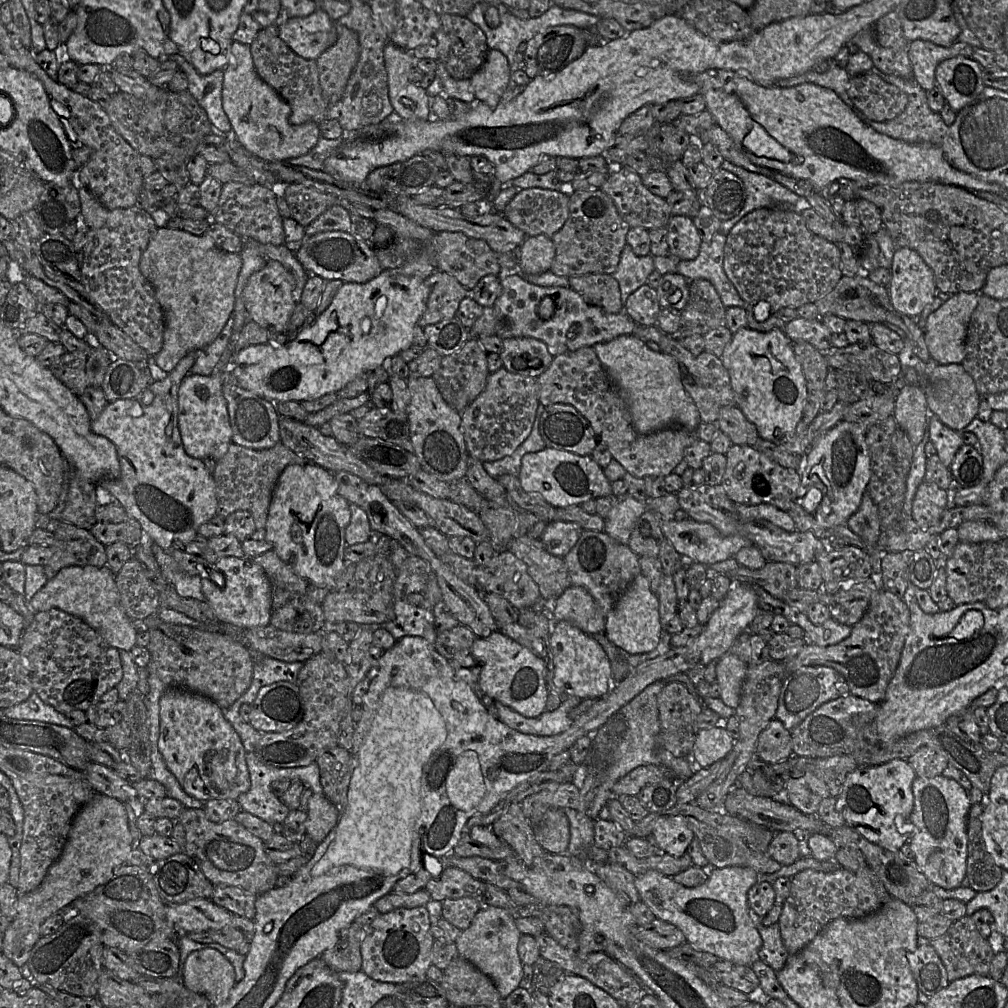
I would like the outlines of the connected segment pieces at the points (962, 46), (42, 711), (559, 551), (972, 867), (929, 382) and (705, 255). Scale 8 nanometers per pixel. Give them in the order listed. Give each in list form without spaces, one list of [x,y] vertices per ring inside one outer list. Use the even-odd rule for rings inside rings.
[[[914,40],[909,42],[907,49],[913,70],[912,80],[927,92],[936,87],[935,70],[939,63],[957,56],[971,58],[974,48],[963,42],[940,47],[928,41]]]
[[[35,693],[26,701],[3,709],[3,712],[6,716],[18,720],[42,721],[71,729],[75,726],[66,715],[43,702]]]
[[[550,521],[541,534],[540,541],[548,553],[563,558],[576,544],[582,530],[574,522]]]
[[[972,804],[967,816],[967,866],[964,886],[976,892],[992,890],[1000,881],[1003,869],[987,851],[982,836],[983,806]]]
[[[925,363],[926,376],[921,376],[921,389],[927,397],[931,415],[936,416],[953,430],[963,430],[972,420],[977,418],[982,396],[979,394],[973,378],[961,364]]]
[[[718,232],[710,241],[702,241],[698,256],[694,260],[680,260],[676,273],[689,280],[709,281],[726,308],[741,307],[745,309],[748,303],[740,297],[723,268],[726,239],[725,235]]]

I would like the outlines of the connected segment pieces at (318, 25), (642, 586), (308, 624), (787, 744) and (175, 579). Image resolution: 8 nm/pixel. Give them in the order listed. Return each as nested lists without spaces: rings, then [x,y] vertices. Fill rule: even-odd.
[[[317,9],[306,17],[284,17],[280,38],[299,56],[316,61],[336,41],[336,23]]]
[[[641,573],[619,597],[605,618],[604,635],[628,654],[649,653],[658,646],[662,631],[659,601],[648,579]]]
[[[273,549],[253,559],[261,565],[271,584],[270,624],[278,629],[296,633],[325,631],[329,624],[325,620],[322,606],[307,594],[308,582],[298,576]]]
[[[774,718],[760,733],[756,745],[756,757],[766,763],[779,763],[792,757],[791,732]]]
[[[155,543],[152,552],[161,569],[164,578],[175,588],[180,596],[205,600],[201,587],[201,576],[190,576],[182,572],[172,555],[164,551]]]

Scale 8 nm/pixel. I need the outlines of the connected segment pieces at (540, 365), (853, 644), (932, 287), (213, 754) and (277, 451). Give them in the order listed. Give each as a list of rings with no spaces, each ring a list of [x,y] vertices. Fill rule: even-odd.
[[[530,337],[502,340],[499,353],[503,368],[511,373],[537,378],[550,366],[553,357],[544,342]]]
[[[881,589],[869,600],[865,614],[858,623],[851,627],[852,631],[846,639],[830,646],[805,643],[797,654],[788,656],[780,663],[785,675],[802,666],[832,667],[845,678],[851,694],[874,703],[881,703],[897,669],[909,632],[909,625],[908,606],[897,595]]]
[[[898,247],[890,271],[887,290],[891,304],[911,318],[920,316],[939,291],[932,269],[915,250]]]
[[[170,688],[168,689],[160,699],[160,725],[159,725],[159,739],[158,747],[163,756],[163,759],[172,772],[172,774],[177,778],[182,788],[186,793],[193,796],[194,798],[207,802],[212,799],[233,799],[237,800],[238,797],[246,793],[251,785],[250,775],[246,763],[245,750],[242,744],[242,741],[235,731],[231,723],[225,718],[223,710],[219,707],[213,700],[185,689],[181,688]]]
[[[282,442],[263,450],[255,450],[231,443],[226,454],[215,461],[212,472],[216,484],[216,514],[226,519],[238,510],[251,512],[257,529],[265,529],[274,487],[281,472],[292,464],[306,464],[308,460],[295,453]]]

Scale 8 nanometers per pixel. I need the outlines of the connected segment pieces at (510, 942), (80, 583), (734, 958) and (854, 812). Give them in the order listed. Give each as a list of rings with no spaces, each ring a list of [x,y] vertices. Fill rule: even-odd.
[[[482,905],[473,918],[471,925],[462,930],[455,941],[458,957],[471,962],[481,972],[490,977],[502,999],[520,987],[524,965],[518,952],[521,935],[516,927],[515,918],[507,910]]]
[[[107,565],[63,568],[31,598],[30,605],[35,612],[59,609],[81,619],[94,629],[108,645],[118,650],[130,652],[137,645],[137,631],[121,606],[114,575]]]
[[[728,866],[728,867],[724,867],[724,868],[710,867],[708,869],[710,871],[710,875],[709,875],[709,878],[707,879],[707,881],[704,884],[702,884],[698,887],[695,887],[695,888],[684,887],[681,884],[673,881],[673,879],[671,877],[668,877],[655,870],[650,870],[643,874],[637,875],[635,878],[635,886],[639,893],[640,901],[643,902],[644,904],[646,904],[651,909],[651,911],[654,913],[656,918],[658,918],[660,920],[664,920],[668,923],[671,923],[671,924],[677,926],[684,933],[684,935],[686,937],[686,941],[689,944],[691,944],[693,947],[695,947],[696,949],[713,954],[716,957],[718,957],[719,960],[728,960],[735,964],[751,967],[751,965],[754,962],[759,960],[759,951],[762,946],[762,939],[761,939],[761,936],[755,925],[755,922],[757,922],[757,923],[761,922],[761,917],[756,915],[751,910],[749,903],[748,903],[748,892],[753,885],[755,885],[756,883],[758,883],[760,881],[760,876],[754,869],[749,868],[749,867],[742,867],[742,866]]]
[[[893,759],[877,766],[859,767],[846,776],[836,797],[836,809],[843,815],[845,825],[868,841],[888,850],[898,851],[908,842],[913,832],[913,824],[909,819],[914,807],[912,783],[916,777],[916,772],[904,759]],[[897,816],[905,819],[901,827],[895,824]]]

